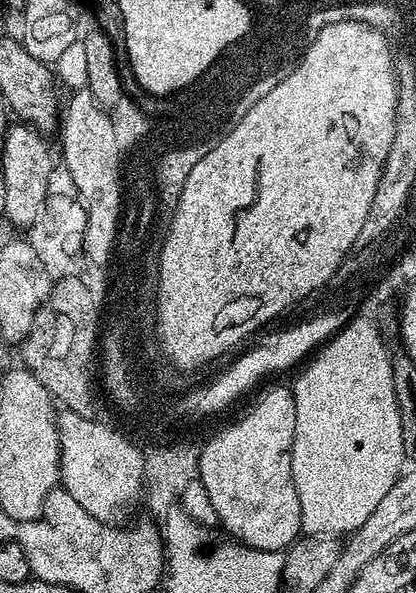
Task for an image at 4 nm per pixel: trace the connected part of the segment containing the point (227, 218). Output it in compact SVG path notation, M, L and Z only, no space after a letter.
M363 22L329 23L320 31L316 39L305 52L305 61L284 76L271 92L265 92L257 104L251 108L227 134L212 148L207 155L201 156L193 170L187 174L183 190L179 194L179 202L175 204L169 225L161 238L158 251L158 285L154 296L154 312L159 318L159 331L163 337L163 346L167 346L167 354L175 358L175 362L203 362L203 358L211 358L211 354L219 354L223 346L231 346L235 337L247 335L247 326L257 319L267 319L273 311L283 310L291 298L299 298L299 294L307 294L311 286L319 286L331 270L335 270L335 262L339 262L339 254L347 250L347 242L359 234L359 226L363 226L363 214L367 214L367 206L371 206L371 194L375 191L375 178L379 178L379 162L383 162L383 154L387 154L387 142L391 138L391 66L385 65L385 58L392 56L392 47L382 30L367 26Z

